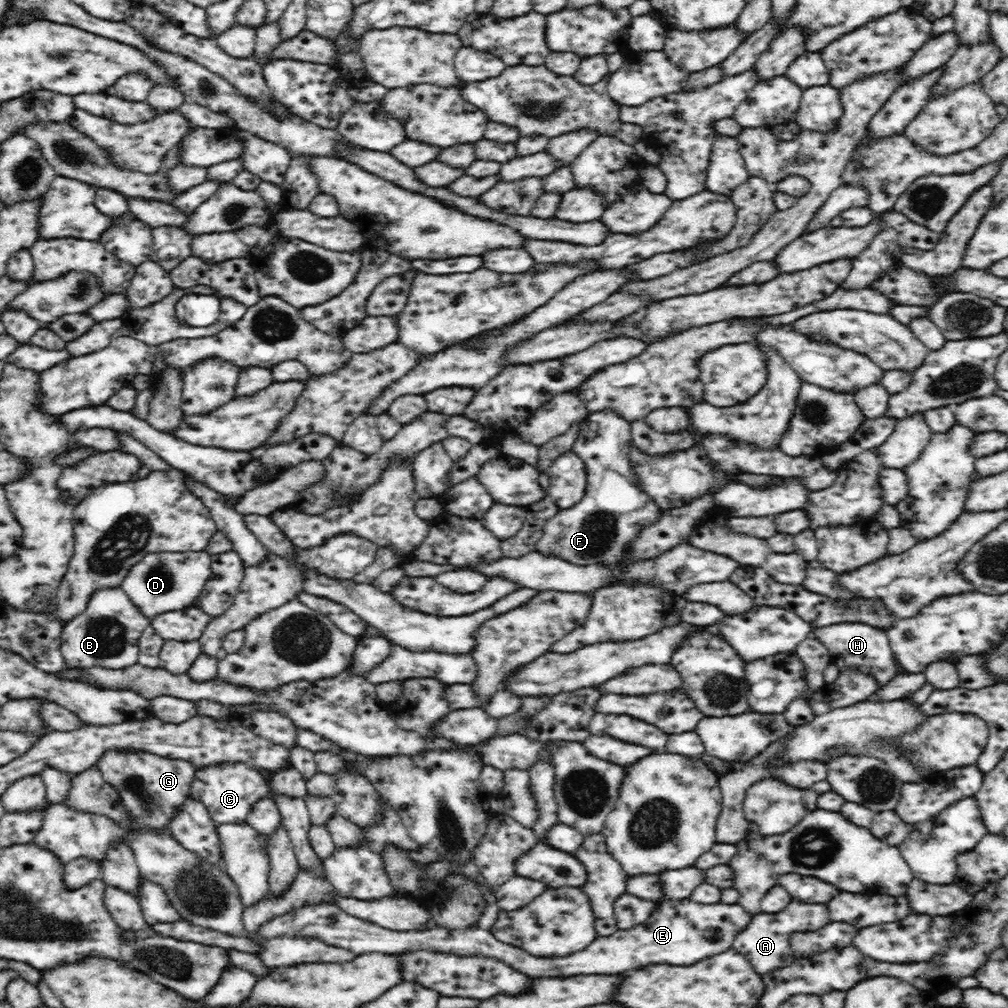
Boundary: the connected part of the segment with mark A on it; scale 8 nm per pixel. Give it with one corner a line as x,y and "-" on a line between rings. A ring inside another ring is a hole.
792,900
782,912
778,914
758,913
750,926
746,926
746,930
742,934
738,934
733,942
733,948
746,957
746,960
754,967
759,974
766,974
778,968
784,968
792,964
796,958
792,956
790,943
788,942
788,934
790,932
808,932
808,930
818,930
822,926
826,926
830,922
828,918
828,908
826,904
804,904
800,900

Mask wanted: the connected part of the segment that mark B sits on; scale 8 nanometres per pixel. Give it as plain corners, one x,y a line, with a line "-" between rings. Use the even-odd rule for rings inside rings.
121,587
100,588
92,594
83,614
70,620
62,630
60,653
66,668
84,669
102,667
122,669
138,663
138,639
151,625
140,610
134,606

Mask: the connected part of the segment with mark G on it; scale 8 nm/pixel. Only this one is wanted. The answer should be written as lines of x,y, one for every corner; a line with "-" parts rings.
108,750
96,765
102,778
118,791
121,805
135,826
155,832
167,830
180,806
191,796
190,784
196,772
191,762
172,760
143,750

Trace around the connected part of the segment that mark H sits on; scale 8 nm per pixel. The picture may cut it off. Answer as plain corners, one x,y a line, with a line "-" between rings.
840,622
828,626
816,627
815,636
826,646
831,655
831,662
838,668
854,666
866,675
878,680
880,686
890,682
896,674
900,674
897,662
890,650
890,642
883,629
879,629
862,622

